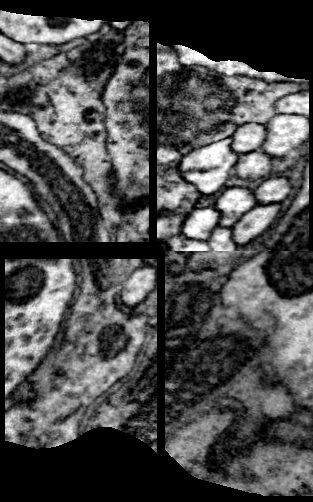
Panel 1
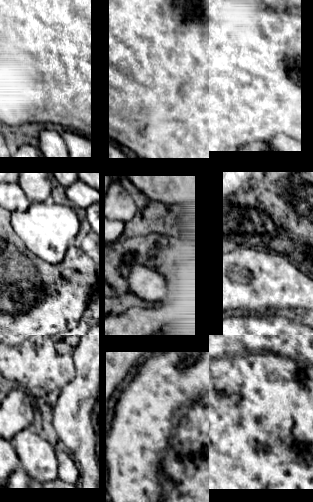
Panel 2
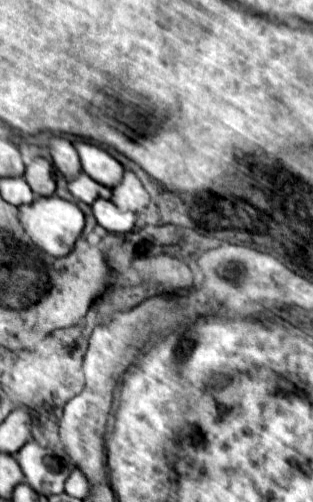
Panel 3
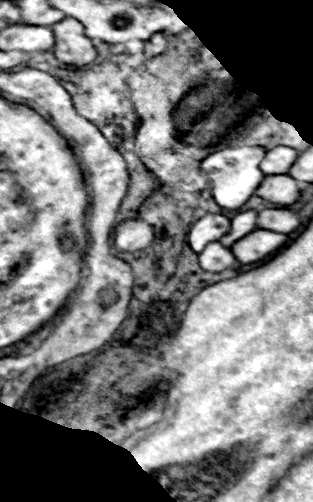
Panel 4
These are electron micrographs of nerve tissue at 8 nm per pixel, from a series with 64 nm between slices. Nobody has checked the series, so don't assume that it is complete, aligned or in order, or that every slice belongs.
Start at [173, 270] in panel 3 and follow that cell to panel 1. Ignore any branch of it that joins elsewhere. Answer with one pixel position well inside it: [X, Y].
[137, 287]

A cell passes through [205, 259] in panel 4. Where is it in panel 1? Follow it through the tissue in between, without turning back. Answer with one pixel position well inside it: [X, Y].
[219, 242]

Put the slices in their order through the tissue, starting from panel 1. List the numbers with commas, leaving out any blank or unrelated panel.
1, 3, 2, 4

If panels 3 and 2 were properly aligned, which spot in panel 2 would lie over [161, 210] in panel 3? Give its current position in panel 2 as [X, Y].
[147, 219]

